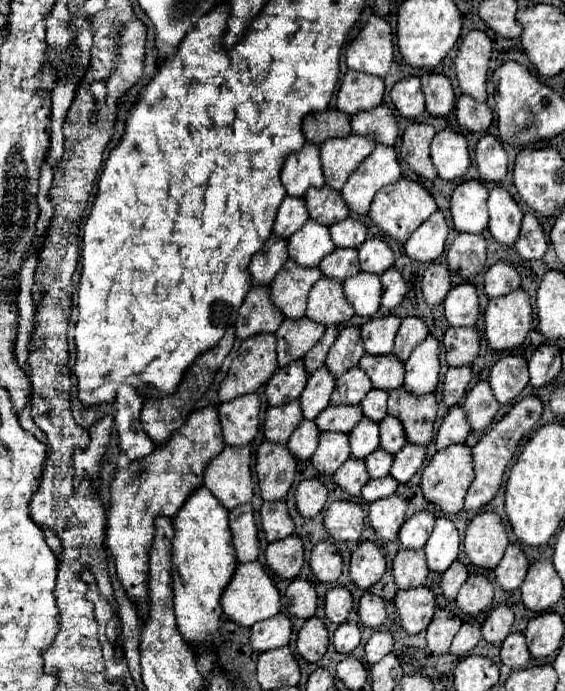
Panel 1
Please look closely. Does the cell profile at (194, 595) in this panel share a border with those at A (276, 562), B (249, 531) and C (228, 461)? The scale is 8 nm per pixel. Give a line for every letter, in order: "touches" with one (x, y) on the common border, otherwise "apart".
A: apart
B: touches (229, 538)
C: touches (215, 497)

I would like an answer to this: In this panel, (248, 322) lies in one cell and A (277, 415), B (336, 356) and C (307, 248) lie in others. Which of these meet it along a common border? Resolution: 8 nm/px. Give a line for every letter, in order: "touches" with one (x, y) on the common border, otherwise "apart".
A: apart
B: apart
C: apart

